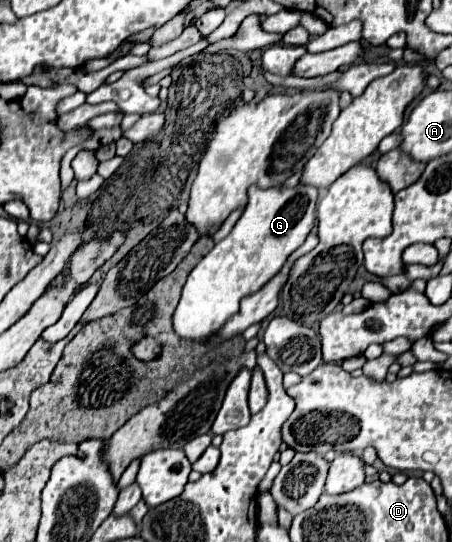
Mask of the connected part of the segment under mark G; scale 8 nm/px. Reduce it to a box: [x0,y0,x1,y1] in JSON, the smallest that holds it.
[172,185,318,341]

